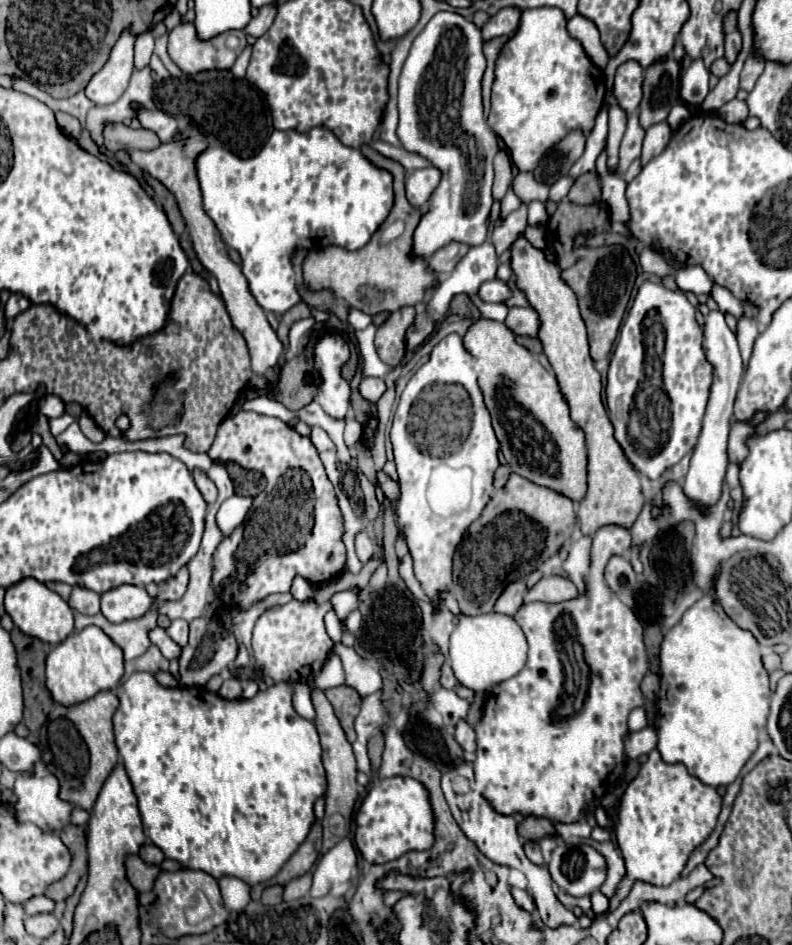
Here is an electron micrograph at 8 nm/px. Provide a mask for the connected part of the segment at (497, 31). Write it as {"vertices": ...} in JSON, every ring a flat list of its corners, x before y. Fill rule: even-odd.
{"vertices":[[509,6,509,8,499,10,495,16,489,18,489,22,481,29,483,40,513,34,519,26,519,20,521,20,521,8]]}

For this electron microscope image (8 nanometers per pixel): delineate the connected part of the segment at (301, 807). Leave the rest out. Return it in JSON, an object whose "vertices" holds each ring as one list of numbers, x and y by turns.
{"vertices":[[135,672,125,684,117,688,119,708,113,718,115,726,115,744,119,748,119,756,127,770,127,776,133,784,135,796,139,800,139,812,143,820,143,830,147,838,163,850,167,858,181,862,185,868,203,870,213,878,233,876,243,880,245,884,253,886,259,882,271,880,283,864,291,858,291,854,299,848,299,844,307,838,311,824,315,822,313,804,319,796,325,794,327,780,325,770,321,764,321,746,319,736,313,722,301,718,293,708,293,686,279,682,269,686,265,692,257,692,251,700,223,700,217,694,209,692,207,688,163,688,157,684,155,676,149,672]]}

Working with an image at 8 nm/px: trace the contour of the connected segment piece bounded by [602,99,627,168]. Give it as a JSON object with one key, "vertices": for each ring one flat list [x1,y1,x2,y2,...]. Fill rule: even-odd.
{"vertices":[[607,99,603,102,603,108,608,111,608,123,609,130,607,136,607,166,609,168,615,168,617,164,617,150,619,150,619,142,623,138,623,132,625,132,625,124,627,124,627,112,619,106,610,105]]}

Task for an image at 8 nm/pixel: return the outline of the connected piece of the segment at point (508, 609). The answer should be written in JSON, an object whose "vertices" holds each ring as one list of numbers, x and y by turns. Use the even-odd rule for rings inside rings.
{"vertices":[[515,580,513,584,507,584,505,592,501,592,501,596,495,602,495,612,513,616,521,608,521,604,523,604,525,590,527,590,527,586,525,586,523,580]]}

